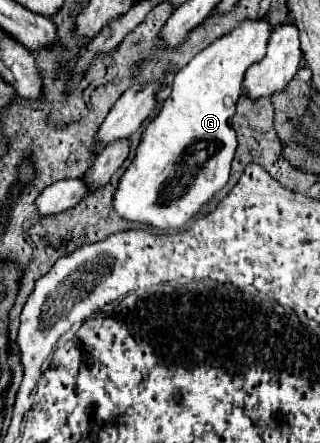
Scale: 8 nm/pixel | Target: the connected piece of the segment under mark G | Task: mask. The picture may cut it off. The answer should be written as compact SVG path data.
M246 18L198 52L174 76L172 94L142 134L138 154L114 194L114 208L122 218L162 230L184 228L226 186L236 150L232 116L242 94L242 80L246 70L264 58L270 34L268 18Z

